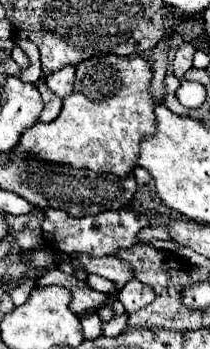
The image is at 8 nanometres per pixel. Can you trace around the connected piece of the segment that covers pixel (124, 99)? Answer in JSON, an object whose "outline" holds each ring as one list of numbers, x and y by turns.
{"outline":[[99,54,91,60,83,60,77,64,75,74,75,90,71,96,63,98,61,114,49,122,37,122,27,128,19,140,19,152,35,154,37,158,45,158,57,164,71,164,75,168,89,168,95,172,113,172,121,178,131,174,137,168,139,160,139,144,147,134,157,130,157,118,153,114,153,98,149,94,151,88,151,66,141,56,117,56,117,54]]}

